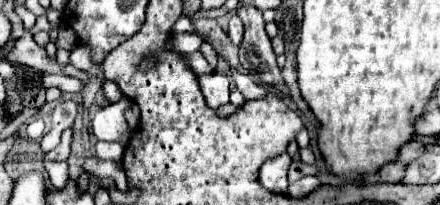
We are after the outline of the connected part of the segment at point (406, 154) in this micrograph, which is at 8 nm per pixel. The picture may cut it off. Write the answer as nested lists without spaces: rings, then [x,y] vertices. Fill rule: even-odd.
[[[414,140],[406,146],[402,146],[400,154],[398,154],[398,162],[404,162],[404,164],[410,164],[412,160],[416,160],[418,156],[424,154],[424,144],[420,140]]]

